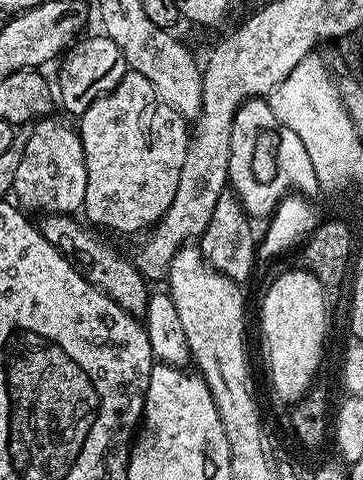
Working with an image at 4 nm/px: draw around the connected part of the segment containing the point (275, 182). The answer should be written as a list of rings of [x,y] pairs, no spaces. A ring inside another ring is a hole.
[[[253,98],[242,103],[235,114],[231,130],[231,162],[229,184],[250,218],[269,218],[287,194],[300,194],[306,198],[318,195],[313,179],[311,158],[303,150],[303,142],[271,110],[268,102]]]

